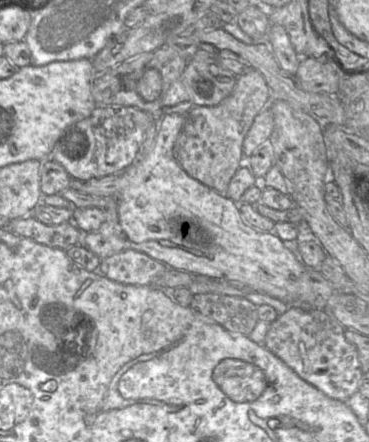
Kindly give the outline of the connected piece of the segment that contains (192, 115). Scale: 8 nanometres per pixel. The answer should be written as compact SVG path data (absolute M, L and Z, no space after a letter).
M255 69L238 76L232 93L215 106L193 106L185 114L185 122L178 135L173 154L181 167L194 179L213 190L226 194L228 185L240 166L245 166L243 141L255 117L264 109L269 108L270 89L264 77Z

